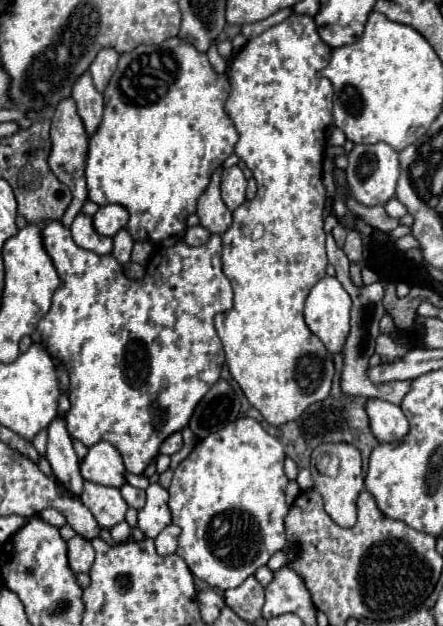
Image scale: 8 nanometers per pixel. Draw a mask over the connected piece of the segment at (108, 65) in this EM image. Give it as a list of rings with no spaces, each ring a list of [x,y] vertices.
[[[105,47],[105,49],[101,49],[101,53],[97,53],[93,65],[89,67],[89,71],[93,75],[93,83],[101,93],[105,91],[115,67],[117,67],[117,61],[119,61],[119,53],[115,49]]]

